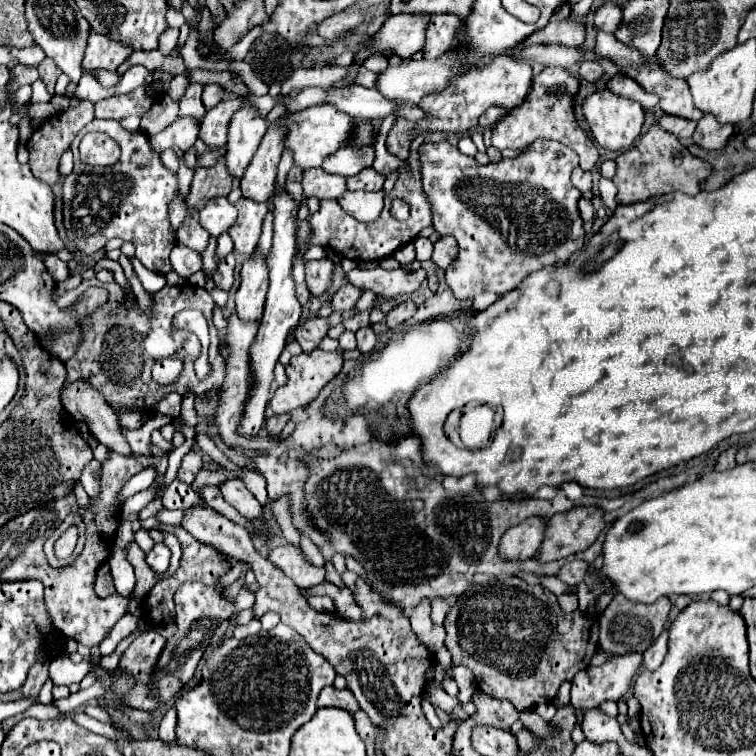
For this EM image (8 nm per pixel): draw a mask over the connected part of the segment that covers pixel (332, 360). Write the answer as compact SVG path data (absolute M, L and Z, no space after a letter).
M315 350L311 354L299 354L295 358L291 358L291 364L285 368L289 382L285 386L277 388L277 392L273 394L273 400L269 402L271 410L275 414L287 414L291 410L305 408L319 396L321 388L325 388L327 382L335 380L341 374L341 368L343 368L343 350L337 350L337 352Z

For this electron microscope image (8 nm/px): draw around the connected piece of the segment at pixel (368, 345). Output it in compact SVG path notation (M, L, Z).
M371 326L361 328L357 332L357 350L361 350L363 354L367 354L367 352L371 352L375 348L375 344L377 344L377 336L375 336L375 332L373 332Z

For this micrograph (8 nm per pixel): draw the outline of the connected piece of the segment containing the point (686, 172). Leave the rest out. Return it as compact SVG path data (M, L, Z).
M659 124L651 126L649 132L645 132L637 146L631 146L629 150L621 152L617 156L617 174L613 176L613 182L617 186L617 204L635 204L645 202L649 198L667 194L667 192L683 192L683 194L697 194L699 182L709 176L709 162L693 156L677 136L663 130Z

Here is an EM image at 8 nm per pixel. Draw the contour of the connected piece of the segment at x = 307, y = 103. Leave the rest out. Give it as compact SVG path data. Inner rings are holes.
M307 87L292 99L290 96L282 97L288 112L294 113L305 108L326 103L328 90L320 87Z

